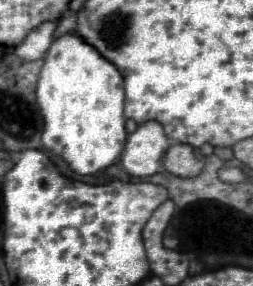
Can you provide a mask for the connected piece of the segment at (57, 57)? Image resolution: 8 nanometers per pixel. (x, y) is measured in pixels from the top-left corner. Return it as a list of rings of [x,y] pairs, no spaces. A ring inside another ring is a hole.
[[[76,32],[56,38],[40,72],[36,98],[44,116],[42,144],[62,156],[78,174],[96,174],[120,160],[126,142],[124,86],[118,68],[100,56],[96,48],[84,44]]]

